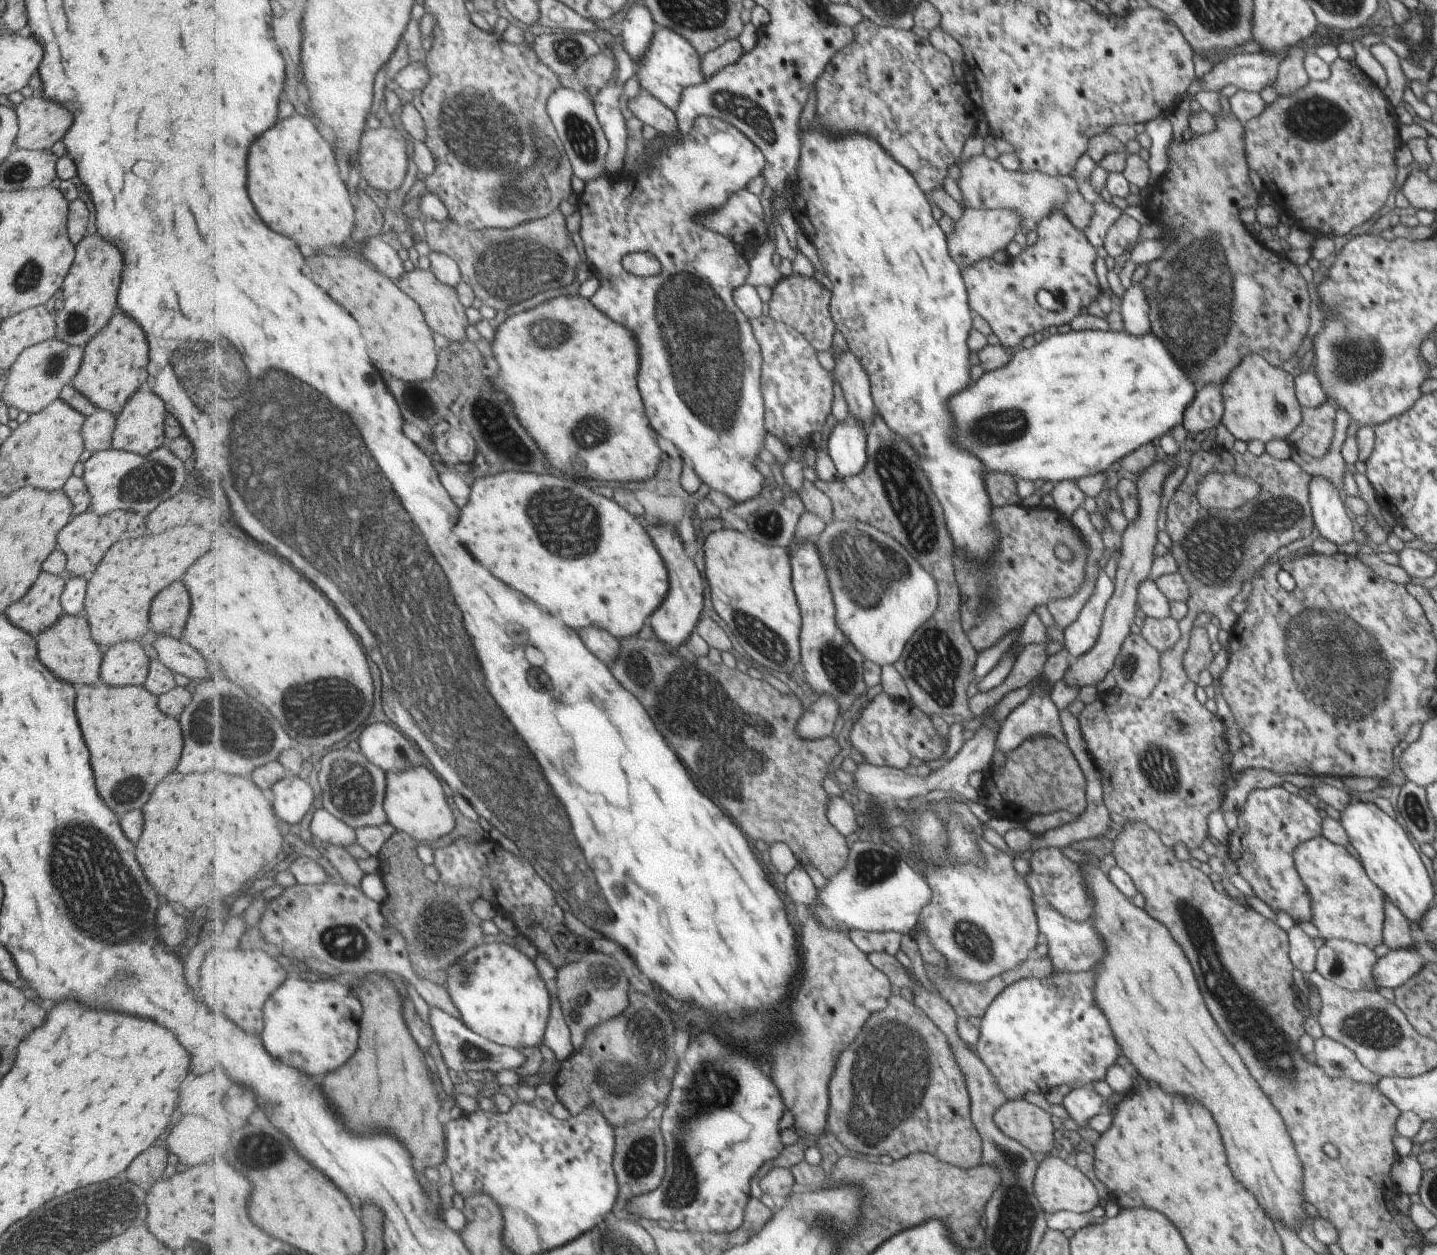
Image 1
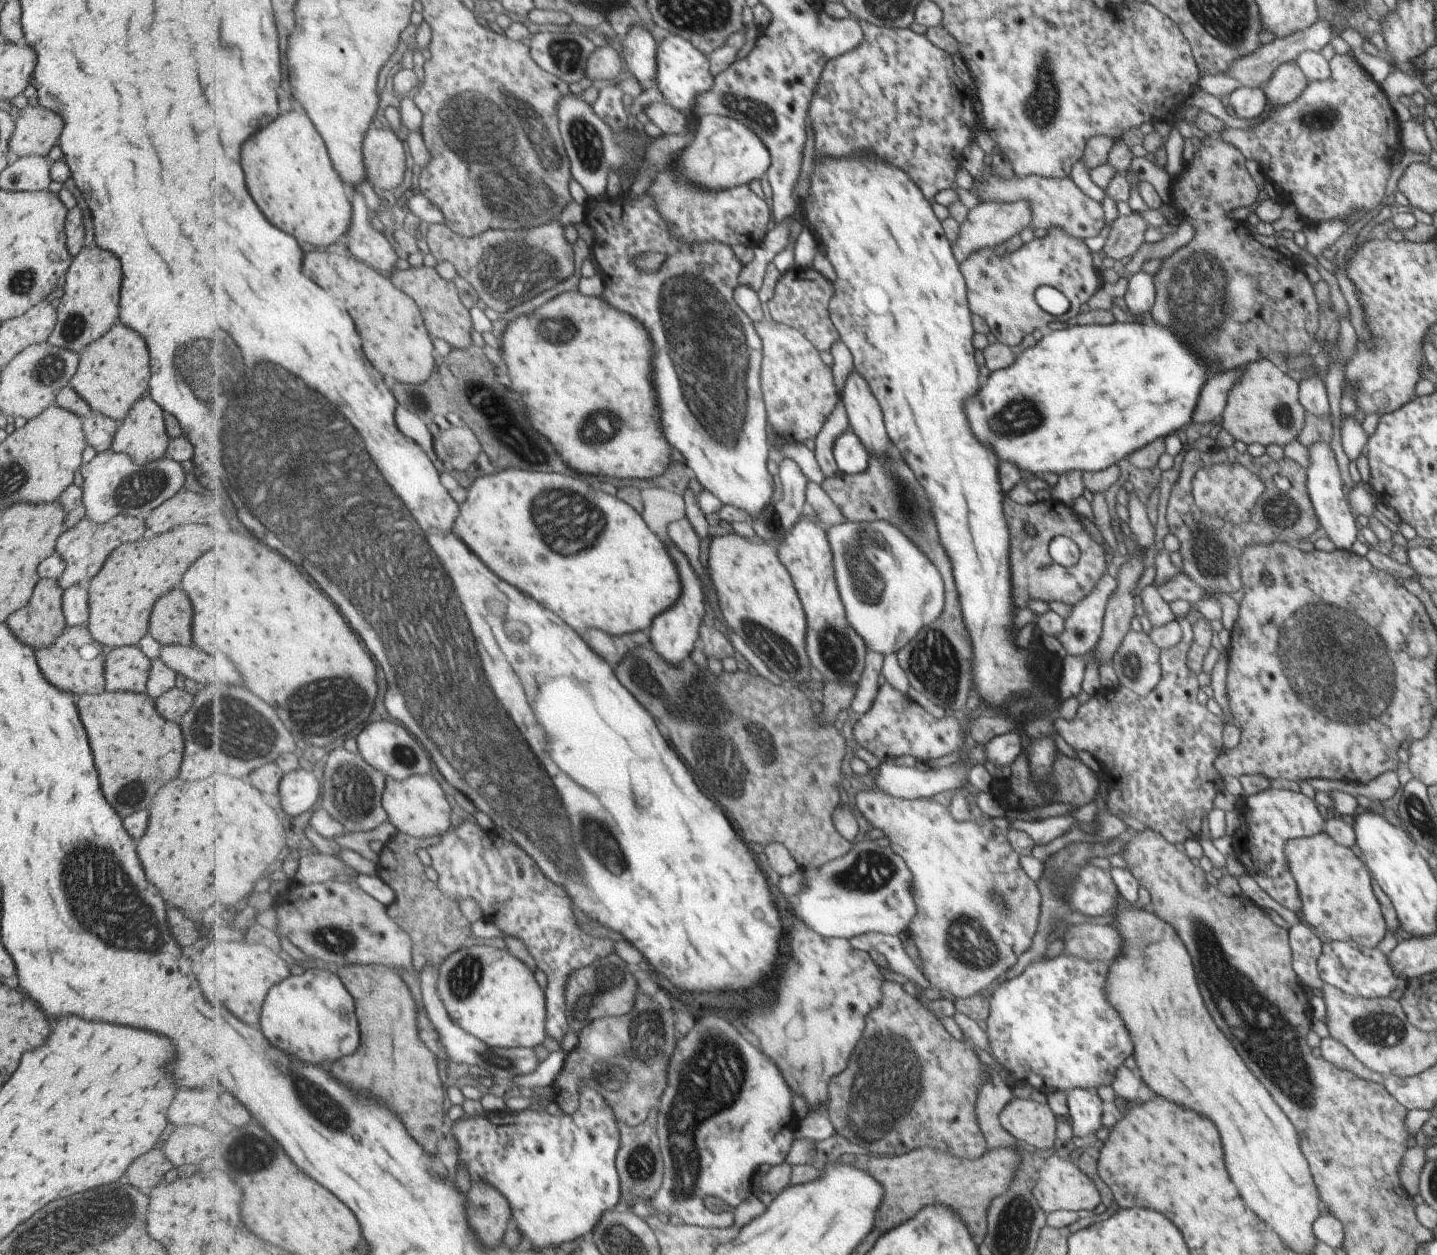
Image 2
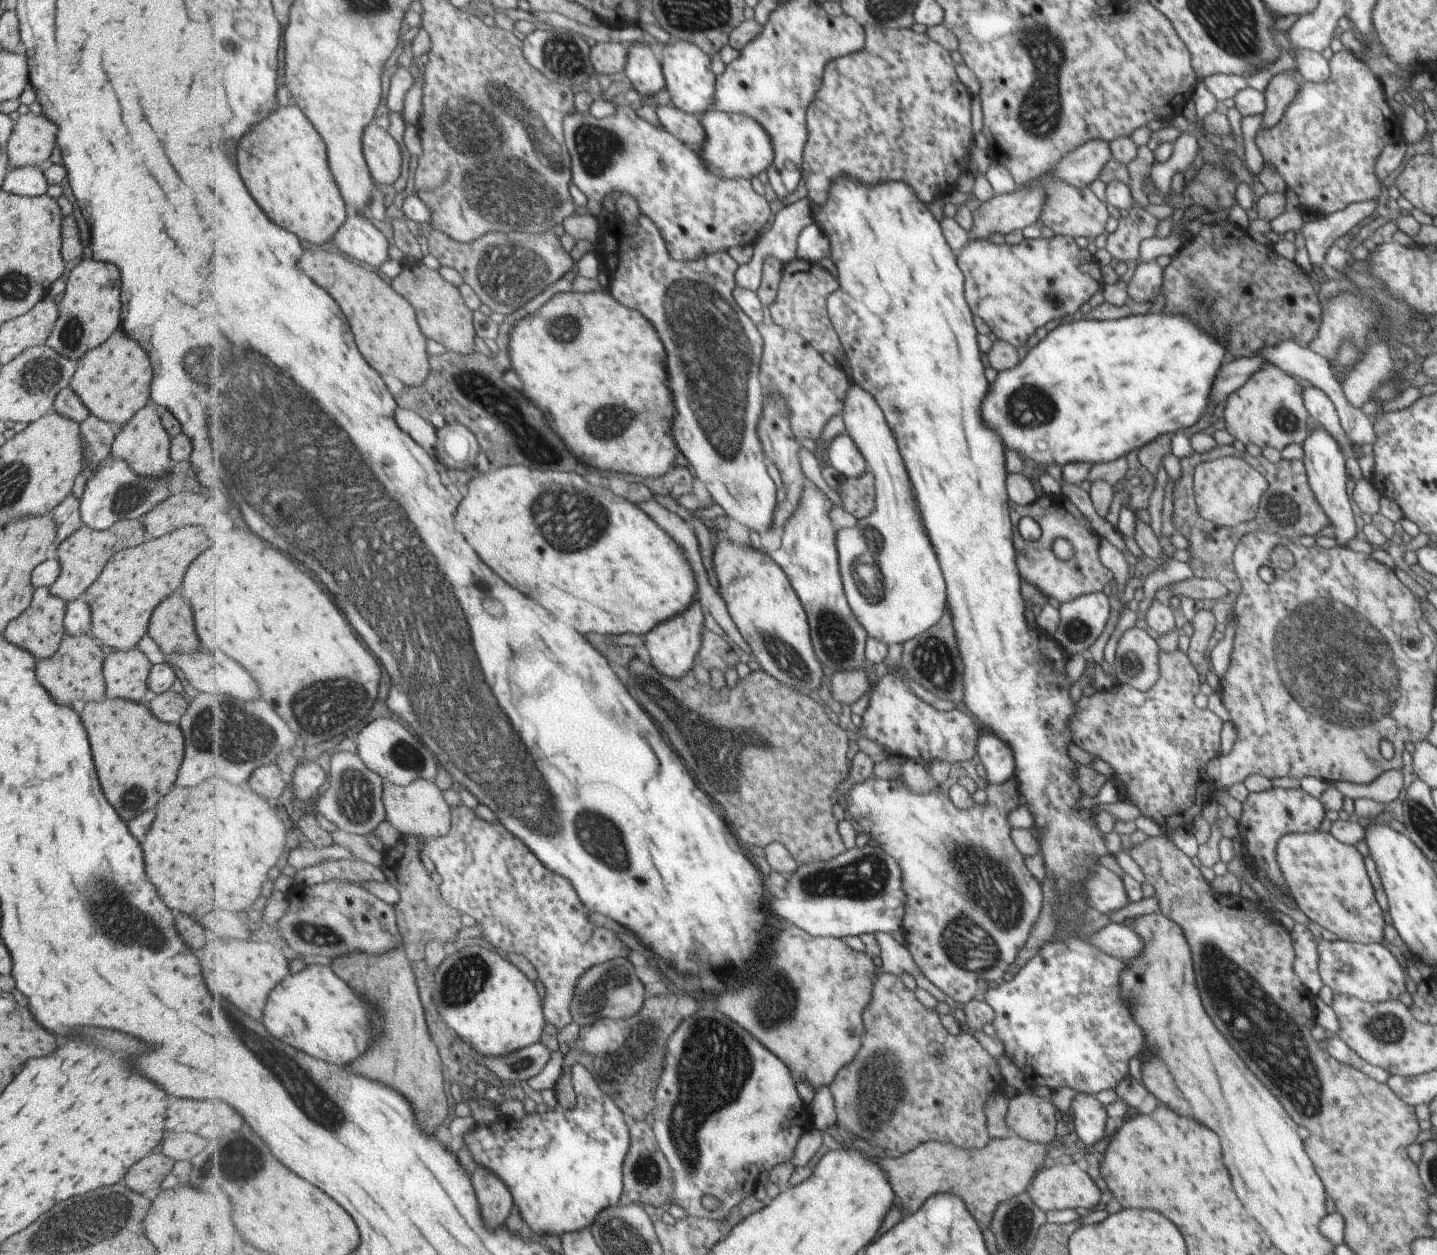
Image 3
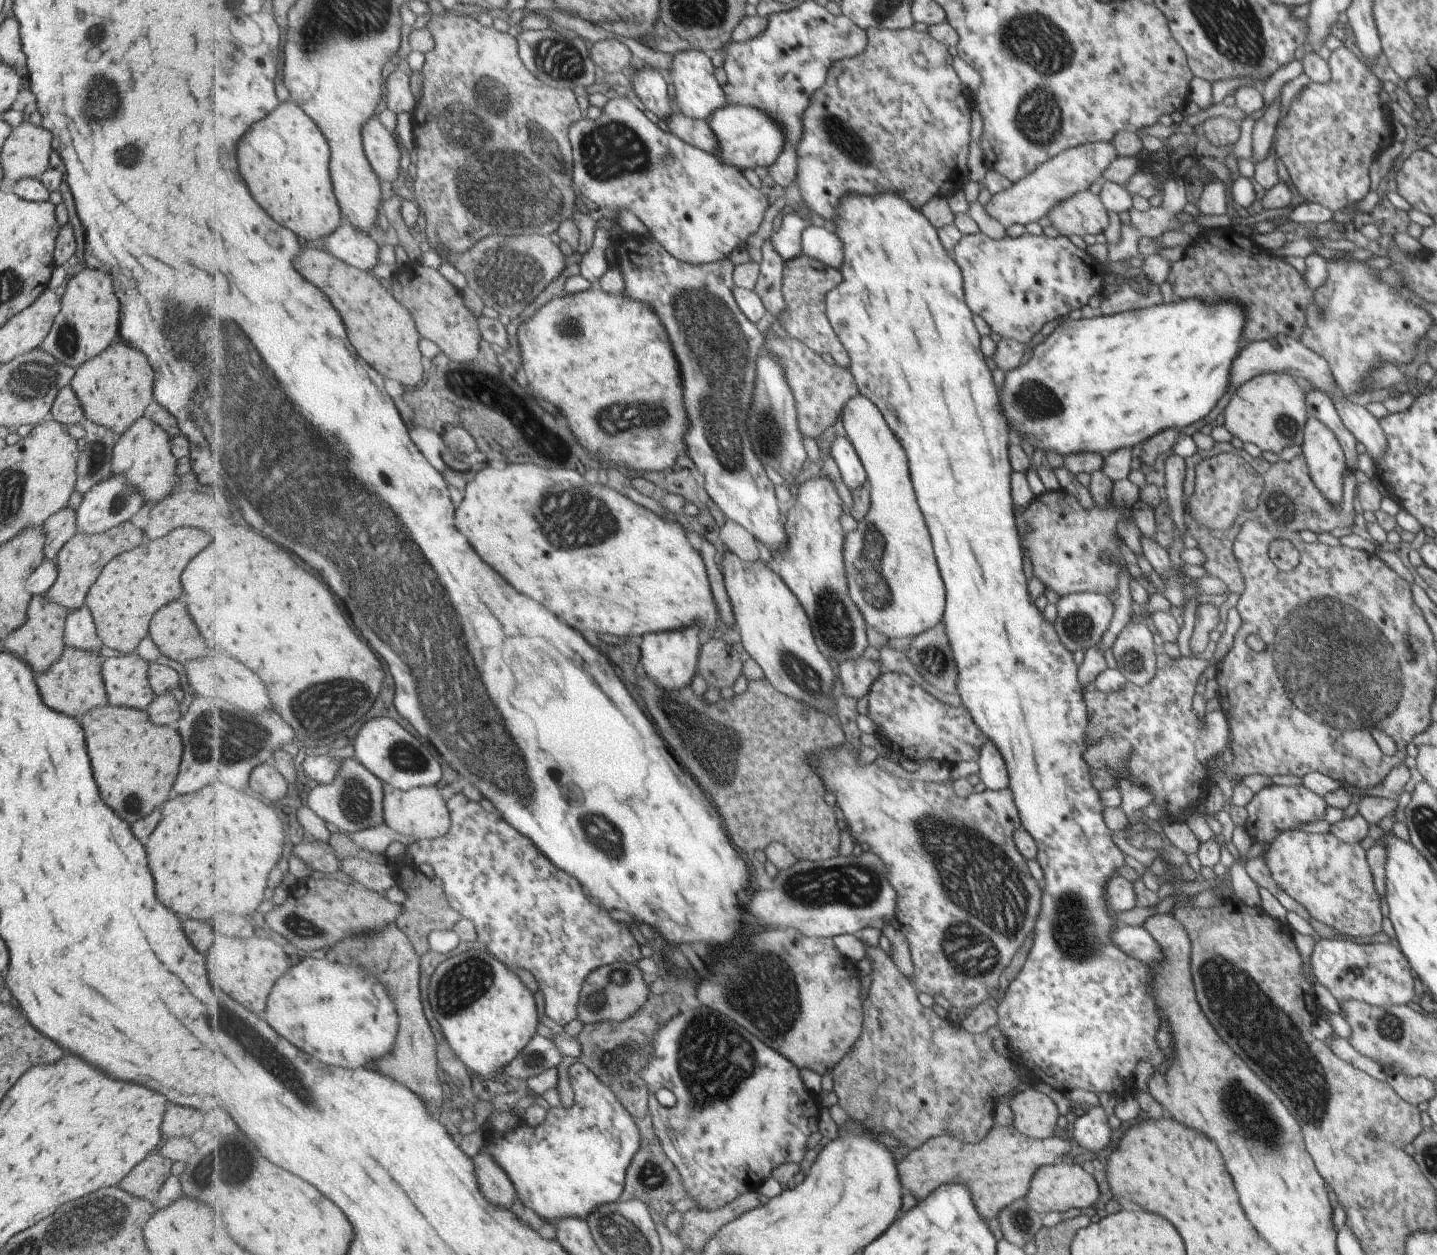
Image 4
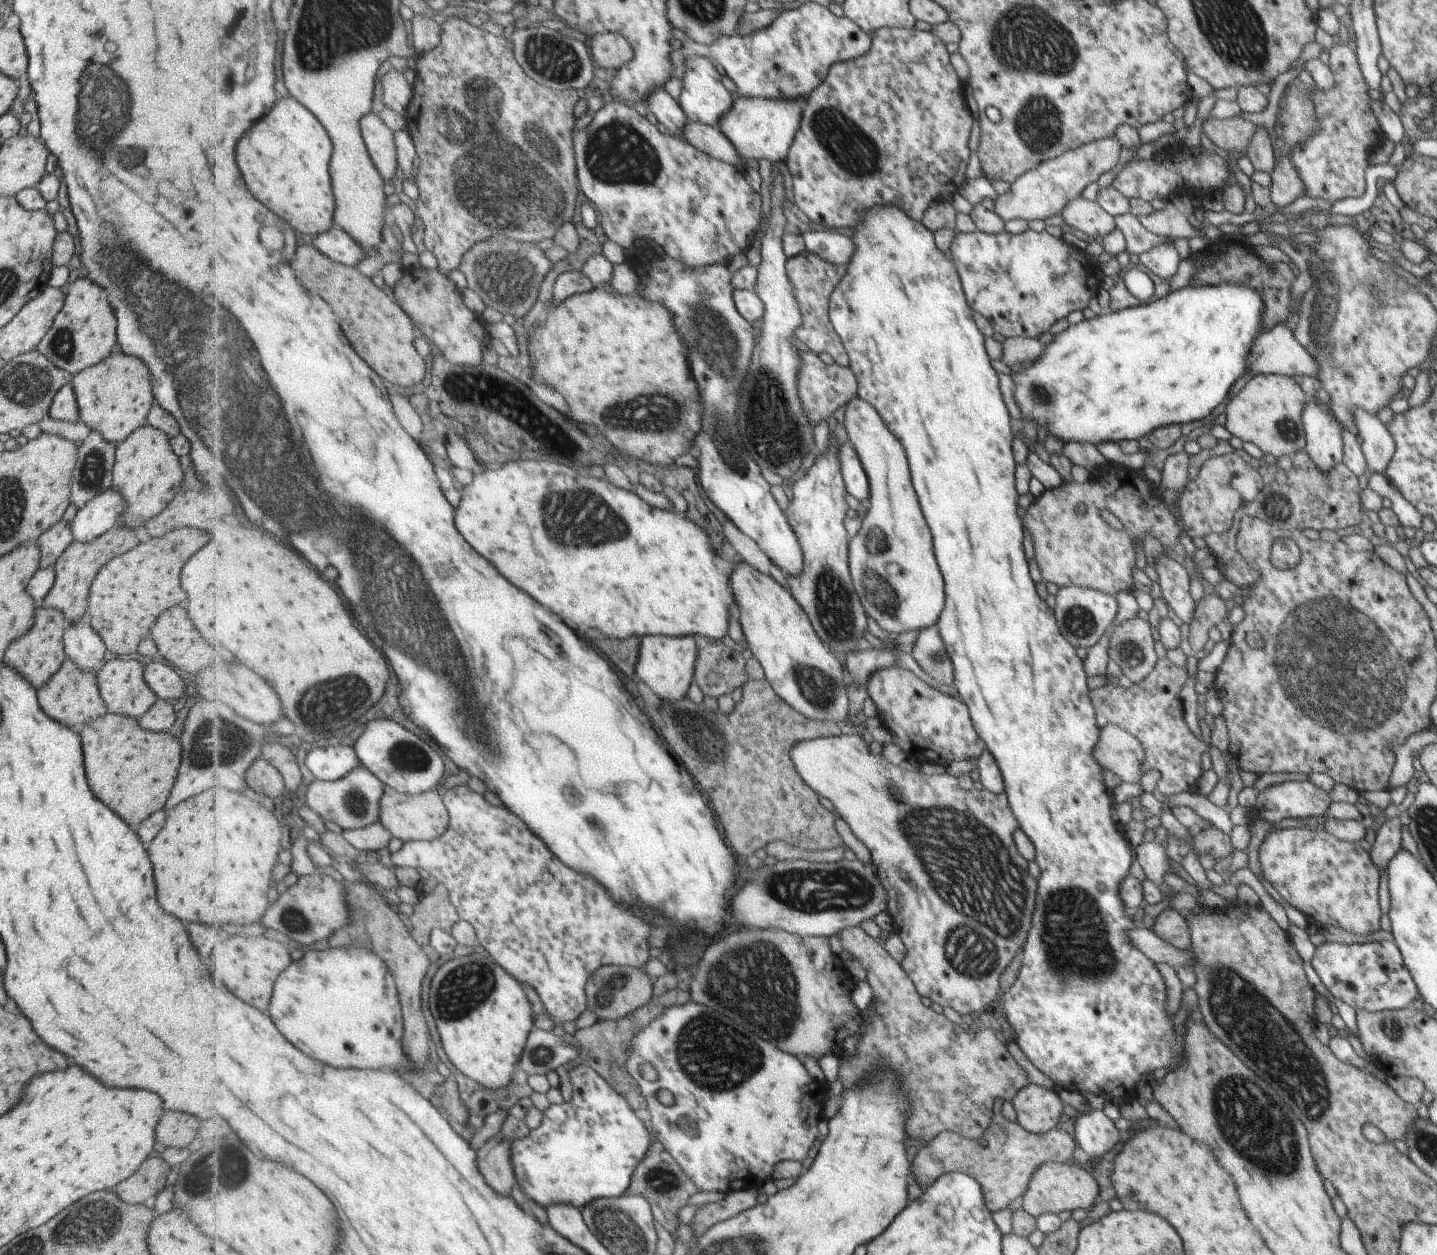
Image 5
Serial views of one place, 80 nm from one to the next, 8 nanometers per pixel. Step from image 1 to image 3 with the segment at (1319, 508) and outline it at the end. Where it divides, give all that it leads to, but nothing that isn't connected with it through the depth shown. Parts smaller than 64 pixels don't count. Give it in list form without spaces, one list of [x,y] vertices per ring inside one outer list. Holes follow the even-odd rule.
[[[1323,428],[1314,429],[1300,445],[1303,453],[1302,461],[1306,463],[1307,478],[1310,481],[1314,499],[1322,508],[1328,524],[1333,528],[1332,538],[1335,539],[1337,545],[1346,547],[1347,542],[1355,536],[1355,523],[1353,523],[1349,497],[1347,497],[1349,480],[1345,475],[1344,457],[1338,450],[1332,436]]]

